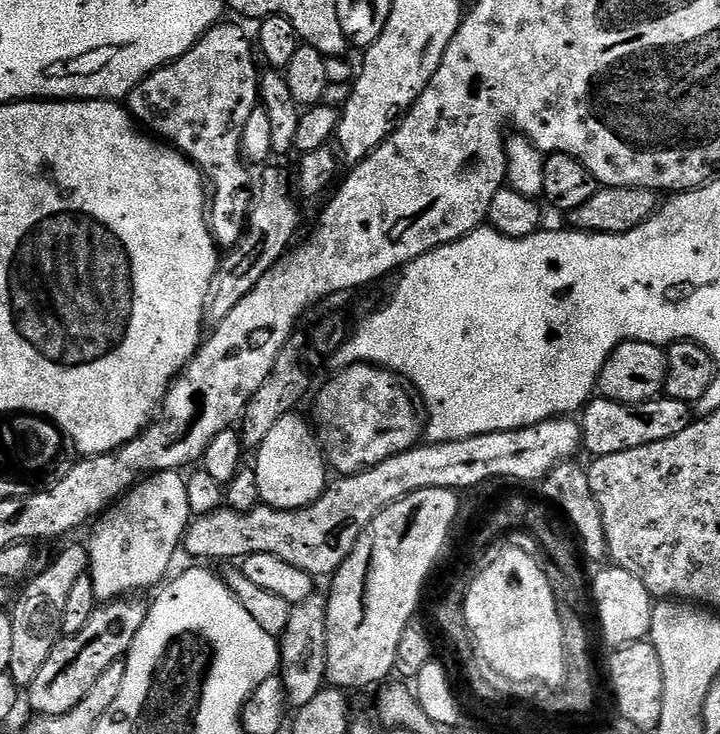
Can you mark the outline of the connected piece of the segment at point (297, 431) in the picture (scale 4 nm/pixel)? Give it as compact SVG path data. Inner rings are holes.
M300 414L278 418L274 430L266 434L254 452L260 500L269 508L306 508L321 496L330 480L324 449L320 446L313 425L296 415Z

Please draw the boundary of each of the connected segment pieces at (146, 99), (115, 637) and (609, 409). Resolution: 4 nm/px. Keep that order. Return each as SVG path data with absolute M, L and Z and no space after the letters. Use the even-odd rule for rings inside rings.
M217 22L201 40L194 45L186 54L182 54L177 60L171 60L169 64L163 64L156 72L152 72L138 86L134 86L134 90L129 92L126 97L126 107L132 113L133 120L137 125L143 126L153 137L159 138L161 141L167 142L176 151L181 152L188 157L193 164L200 170L200 175L204 177L207 187L210 189L210 207L207 209L208 228L212 231L212 237L216 239L216 247L221 250L234 248L236 243L244 237L244 227L248 224L248 215L252 209L252 196L254 193L254 176L251 176L249 165L246 163L242 154L242 132L246 130L246 122L250 118L250 114L254 114L254 110L258 106L260 98L260 78L261 73L256 72L256 60L258 64L258 56L254 51L254 44L248 41L248 36L236 24L224 24L225 22Z
M121 598L101 603L94 614L90 614L90 622L86 622L78 634L64 636L56 643L50 658L46 658L42 670L38 670L38 678L34 678L34 682L26 688L28 704L36 711L37 717L61 716L74 710L74 706L78 706L78 702L90 694L94 682L102 678L110 662L127 657L134 638L138 638L138 630L142 630L142 622L146 622L149 609L147 603L143 604L138 599Z
M664 394L641 404L619 404L613 400L593 398L579 413L578 423L584 433L583 451L595 458L606 454L622 454L622 450L634 450L638 446L650 446L650 442L674 438L674 434L682 434L682 430L686 430L693 419L693 405L678 402L678 398Z

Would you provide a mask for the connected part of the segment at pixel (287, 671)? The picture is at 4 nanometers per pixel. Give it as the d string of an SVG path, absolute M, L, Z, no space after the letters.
M313 594L306 602L292 605L290 622L278 637L280 666L278 675L284 681L289 705L300 709L311 702L326 687L326 610L328 598L324 594Z

